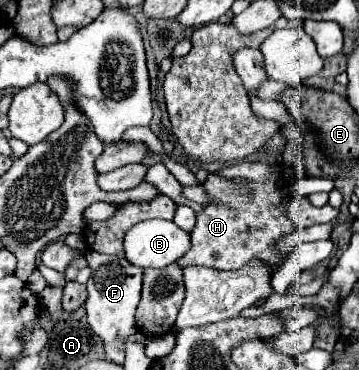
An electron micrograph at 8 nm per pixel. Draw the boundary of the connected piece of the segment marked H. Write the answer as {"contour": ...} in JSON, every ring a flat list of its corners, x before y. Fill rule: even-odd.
{"contour":[[211,173,207,177,207,193,217,205,209,205,197,215,197,225,191,233,191,249,177,261,181,269,185,269,187,265,203,265,229,271,247,265,247,261,251,259,279,263,281,257,271,247,271,243,277,243,281,237,293,233,295,227,287,213,279,209,279,205,285,203,289,195,283,193,283,185,275,177,265,183,251,181,247,183,247,187,239,187,229,179],[247,189,253,189,253,193,249,193]]}

